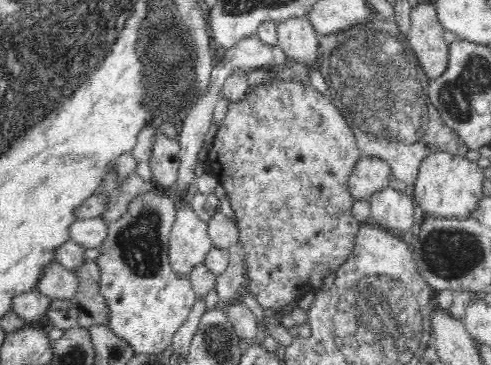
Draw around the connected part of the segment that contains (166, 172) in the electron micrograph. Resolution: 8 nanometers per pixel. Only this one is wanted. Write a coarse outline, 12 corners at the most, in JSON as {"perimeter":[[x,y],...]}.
{"perimeter":[[161,134],[150,166],[165,193],[179,174],[180,144]]}

